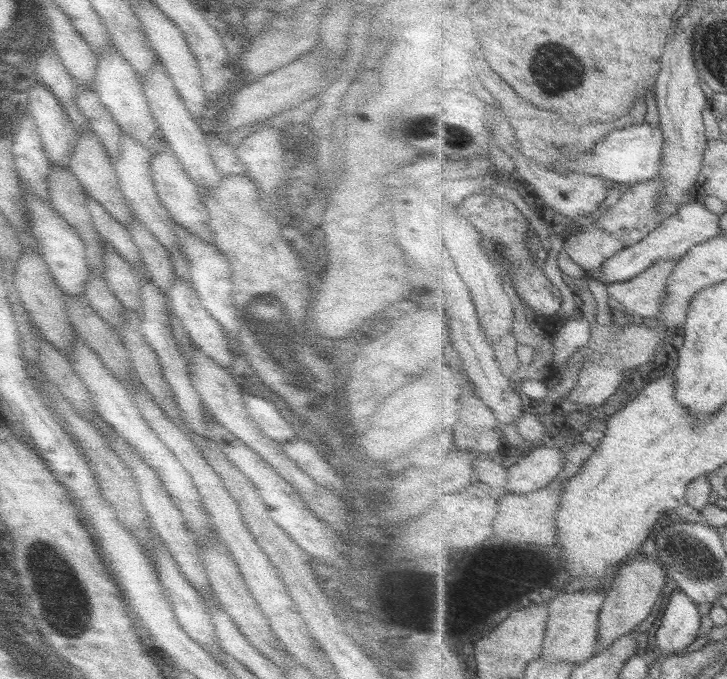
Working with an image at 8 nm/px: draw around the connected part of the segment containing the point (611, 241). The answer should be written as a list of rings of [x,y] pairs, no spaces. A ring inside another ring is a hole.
[[[598,221],[584,222],[584,231],[565,240],[564,249],[571,259],[586,272],[592,273],[604,269],[606,261],[627,249],[627,244],[612,234]]]

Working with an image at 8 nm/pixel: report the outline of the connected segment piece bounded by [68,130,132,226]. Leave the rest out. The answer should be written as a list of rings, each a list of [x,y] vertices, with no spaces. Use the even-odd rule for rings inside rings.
[[[94,130],[82,131],[90,132],[90,136],[76,136],[76,147],[72,155],[70,155],[70,165],[68,168],[78,177],[78,180],[82,182],[82,188],[86,192],[87,197],[94,200],[98,200],[122,226],[130,226],[132,222],[132,212],[120,192],[120,186],[118,186],[118,178],[116,178],[116,170],[114,170],[114,164],[110,160],[110,155],[104,150],[100,138],[94,134]]]

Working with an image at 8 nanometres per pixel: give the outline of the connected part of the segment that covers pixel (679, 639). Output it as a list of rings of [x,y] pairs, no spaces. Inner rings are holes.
[[[676,589],[657,632],[657,651],[666,656],[679,655],[698,640],[700,628],[700,606],[684,591]]]

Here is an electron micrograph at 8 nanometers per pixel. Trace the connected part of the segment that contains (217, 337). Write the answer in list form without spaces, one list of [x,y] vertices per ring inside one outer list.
[[[174,280],[170,290],[174,312],[184,322],[193,346],[220,366],[234,372],[234,356],[229,338],[222,325],[200,304],[198,294],[190,282]]]

